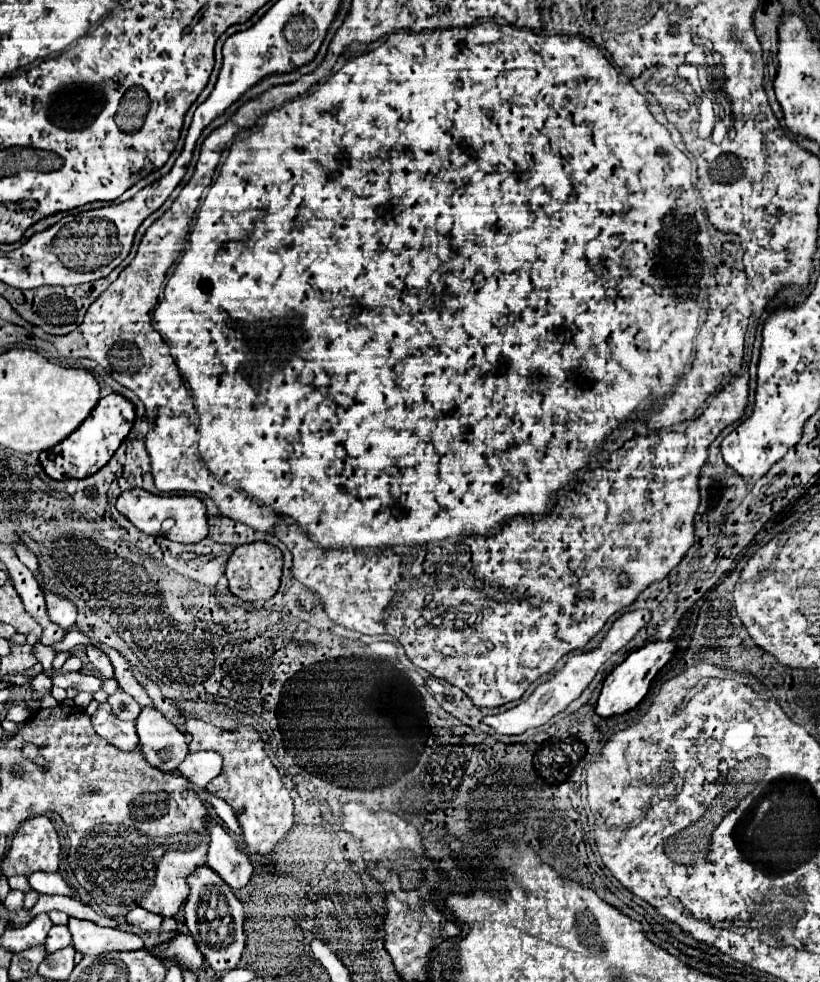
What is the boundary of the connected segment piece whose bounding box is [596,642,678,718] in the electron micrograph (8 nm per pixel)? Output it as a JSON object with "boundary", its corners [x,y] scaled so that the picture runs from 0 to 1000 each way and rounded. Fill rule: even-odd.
{"boundary":[[[793,654],[793,656],[785,656],[783,660],[773,662],[737,692],[737,699],[734,699],[729,717],[727,717],[727,727],[734,729],[734,731],[741,731],[741,729],[751,729],[751,727],[761,727],[761,725],[771,723],[788,709],[790,697],[820,672],[824,662],[827,662],[824,654]]]}

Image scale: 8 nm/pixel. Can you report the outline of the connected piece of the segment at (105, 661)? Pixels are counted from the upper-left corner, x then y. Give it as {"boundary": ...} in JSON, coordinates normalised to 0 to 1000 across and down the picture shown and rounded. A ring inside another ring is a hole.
{"boundary":[[[107,656],[107,658],[105,658],[105,664],[107,664],[107,670],[110,670],[110,674],[115,676],[115,680],[117,680],[127,690],[137,690],[137,688],[139,688],[139,680],[137,680],[137,676],[134,676],[134,670],[132,670],[120,658]]]}

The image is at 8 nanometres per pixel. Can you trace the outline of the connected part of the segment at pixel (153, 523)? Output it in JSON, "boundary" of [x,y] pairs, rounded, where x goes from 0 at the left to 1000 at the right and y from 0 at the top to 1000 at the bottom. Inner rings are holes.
{"boundary":[[[161,497],[154,499],[144,505],[141,509],[141,517],[146,523],[151,523],[168,540],[178,542],[178,544],[190,544],[190,546],[202,546],[212,552],[222,552],[222,554],[234,554],[234,552],[244,552],[254,546],[254,527],[251,527],[251,515],[244,507],[239,505],[190,505],[180,499],[173,497]],[[210,527],[212,536],[207,540],[198,538],[198,532]]]}

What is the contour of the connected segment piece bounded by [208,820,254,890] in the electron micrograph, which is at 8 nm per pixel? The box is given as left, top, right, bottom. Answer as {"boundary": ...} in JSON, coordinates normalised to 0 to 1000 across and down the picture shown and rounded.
{"boundary":[[[256,835],[254,847],[256,847],[254,882],[283,906],[298,904],[310,890],[310,882],[305,878],[305,872],[300,868],[295,868],[290,864],[290,857],[278,847],[273,847],[261,835]]]}

